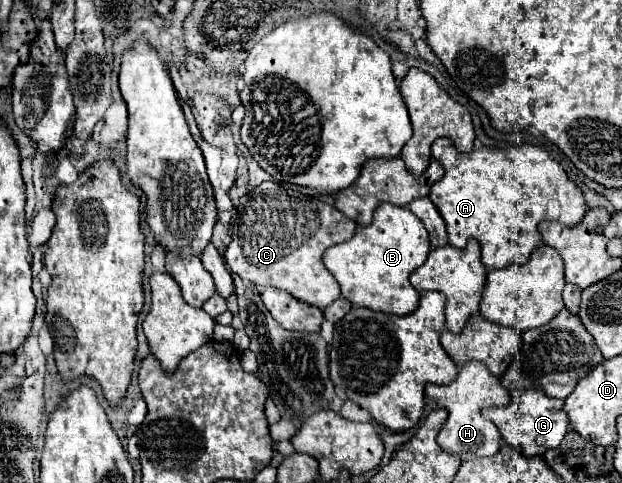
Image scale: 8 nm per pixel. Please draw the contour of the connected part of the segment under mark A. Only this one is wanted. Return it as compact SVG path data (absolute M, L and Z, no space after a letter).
M438 138L432 144L432 158L444 166L444 176L432 184L428 198L446 222L448 242L456 248L464 248L468 238L476 238L482 248L482 262L488 270L526 262L532 250L542 244L538 232L542 220L574 226L586 214L582 190L566 176L564 168L538 146L482 146L464 154L456 150L450 138Z

